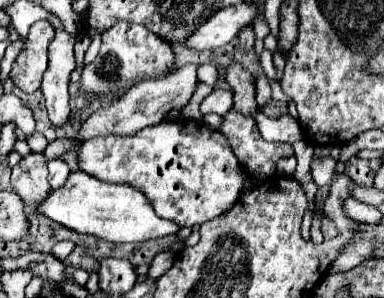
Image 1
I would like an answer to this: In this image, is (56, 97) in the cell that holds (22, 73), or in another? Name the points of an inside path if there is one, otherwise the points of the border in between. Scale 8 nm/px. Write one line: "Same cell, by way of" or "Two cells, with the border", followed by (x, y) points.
Two cells, with the border (40, 89), (43, 81), (43, 76), (45, 75), (45, 72), (48, 68), (49, 46), (51, 45), (51, 42), (55, 39), (56, 31)

